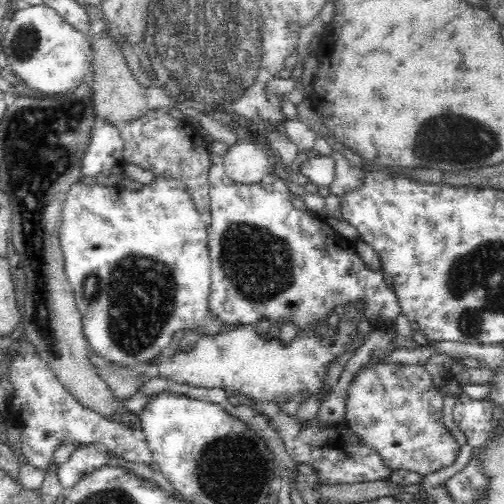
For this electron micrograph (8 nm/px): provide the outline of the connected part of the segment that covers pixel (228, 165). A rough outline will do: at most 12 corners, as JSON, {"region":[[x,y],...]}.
{"region":[[240,140],[222,158],[225,176],[240,185],[261,183],[271,154]]}

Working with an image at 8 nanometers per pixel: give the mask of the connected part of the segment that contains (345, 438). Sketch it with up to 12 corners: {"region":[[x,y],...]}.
{"region":[[265,416],[290,458],[324,487],[389,479],[394,471],[345,418]]}

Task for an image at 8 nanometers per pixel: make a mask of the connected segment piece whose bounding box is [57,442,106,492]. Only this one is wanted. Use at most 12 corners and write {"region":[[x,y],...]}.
{"region":[[96,443],[78,444],[57,468],[64,492],[105,465]]}

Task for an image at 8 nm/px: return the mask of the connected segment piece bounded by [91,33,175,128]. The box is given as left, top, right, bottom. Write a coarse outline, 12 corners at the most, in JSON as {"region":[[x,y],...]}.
{"region":[[104,33],[91,58],[95,127],[120,128],[175,99],[134,79]]}

